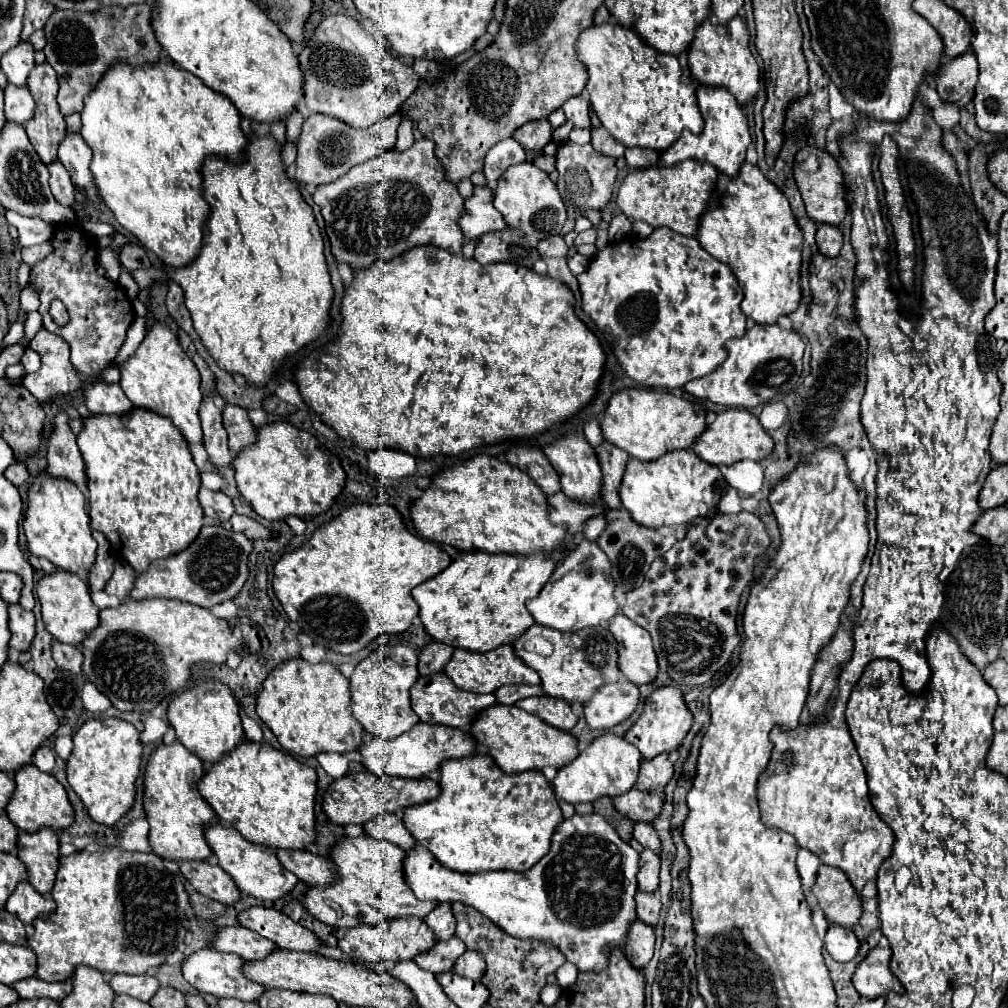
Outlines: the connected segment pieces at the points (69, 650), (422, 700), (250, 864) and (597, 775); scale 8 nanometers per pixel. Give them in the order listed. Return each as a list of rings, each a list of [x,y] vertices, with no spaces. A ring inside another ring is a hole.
[[[53,640],[53,660],[63,670],[69,670],[73,674],[81,674],[83,654],[81,654],[79,646],[71,646],[71,644],[63,644],[63,642]]]
[[[431,674],[431,678],[417,678],[415,686],[409,690],[411,696],[411,708],[423,722],[437,722],[437,724],[447,724],[459,730],[469,728],[473,722],[473,714],[489,708],[495,704],[493,694],[475,694],[475,692],[465,692],[453,686],[453,682],[447,678],[447,674]]]
[[[221,822],[205,826],[205,840],[217,856],[217,864],[235,880],[237,888],[259,900],[277,900],[289,890],[293,890],[293,886],[297,884],[297,876],[279,864],[275,850],[269,850],[269,846],[257,846],[249,842],[231,826],[225,826]]]
[[[603,734],[597,736],[587,750],[579,752],[577,760],[557,770],[557,776],[553,780],[553,792],[559,800],[567,800],[571,804],[593,802],[601,796],[615,798],[635,786],[639,764],[641,764],[641,752],[637,750],[637,746],[625,742],[625,738],[621,736]]]

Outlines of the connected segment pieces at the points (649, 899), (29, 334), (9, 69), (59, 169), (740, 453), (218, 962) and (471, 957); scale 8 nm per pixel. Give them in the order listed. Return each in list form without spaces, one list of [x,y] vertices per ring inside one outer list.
[[[637,892],[635,902],[637,902],[637,918],[649,926],[655,926],[659,920],[659,910],[661,910],[659,898],[655,894]]]
[[[33,311],[28,314],[26,321],[24,322],[24,341],[23,347],[26,347],[33,339],[36,333],[42,328],[42,317],[38,311]]]
[[[19,42],[1,58],[1,70],[7,74],[7,80],[15,86],[25,86],[29,72],[35,66],[33,46],[29,42]]]
[[[53,160],[47,168],[49,168],[49,174],[51,174],[49,186],[51,186],[55,200],[63,206],[71,206],[73,200],[75,200],[75,188],[73,188],[69,172],[65,170],[65,166],[61,166],[59,160]]]
[[[731,408],[731,410],[717,414],[715,422],[703,430],[703,434],[691,446],[691,450],[701,460],[715,464],[715,466],[723,466],[723,464],[735,464],[741,460],[763,460],[767,454],[771,454],[773,440],[749,410]]]
[[[203,948],[203,950],[193,952],[189,958],[185,958],[185,962],[181,964],[181,972],[183,972],[183,978],[199,992],[207,992],[219,998],[237,998],[237,1000],[253,1002],[263,994],[265,988],[257,982],[247,980],[241,974],[241,966],[243,966],[243,960],[237,954],[225,954],[211,948]]]
[[[467,950],[465,954],[461,954],[461,958],[457,958],[453,970],[465,978],[471,980],[481,980],[483,972],[485,972],[485,958],[481,952],[475,950]]]

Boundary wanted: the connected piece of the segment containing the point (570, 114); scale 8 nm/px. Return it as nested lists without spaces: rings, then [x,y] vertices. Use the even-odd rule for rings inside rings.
[[[585,94],[569,98],[561,106],[561,110],[565,112],[567,120],[573,122],[577,128],[589,128],[591,126],[591,122],[589,122],[589,100]]]

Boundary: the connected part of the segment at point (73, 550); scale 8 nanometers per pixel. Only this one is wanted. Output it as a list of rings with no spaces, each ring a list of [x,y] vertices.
[[[43,470],[29,484],[23,530],[29,542],[29,550],[35,556],[51,560],[61,570],[69,572],[77,572],[79,568],[89,570],[95,560],[97,542],[91,536],[83,492],[73,482],[55,478],[47,470]]]

